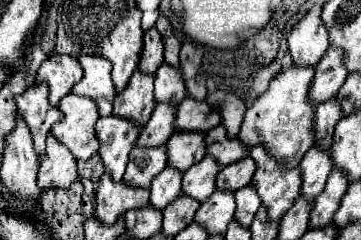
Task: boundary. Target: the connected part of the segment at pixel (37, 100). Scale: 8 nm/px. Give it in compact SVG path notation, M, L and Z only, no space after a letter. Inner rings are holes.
M40 83L38 87L26 89L16 99L18 113L30 127L30 133L34 139L34 151L40 159L44 159L46 137L48 137L52 125L56 125L62 119L62 113L56 107L50 107L46 95L48 95L48 87Z

